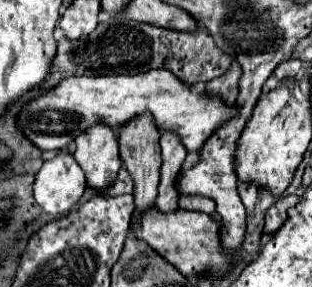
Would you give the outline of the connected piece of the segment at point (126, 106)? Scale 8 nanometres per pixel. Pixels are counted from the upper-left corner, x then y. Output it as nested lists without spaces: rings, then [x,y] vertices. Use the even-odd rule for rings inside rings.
[[[162,67],[162,69],[150,69],[146,73],[138,73],[138,75],[100,75],[100,77],[82,75],[82,77],[64,79],[56,89],[52,89],[46,95],[40,95],[32,103],[28,103],[22,109],[18,123],[20,123],[22,133],[42,151],[62,151],[62,149],[66,149],[66,145],[70,141],[74,141],[80,133],[84,133],[92,125],[104,123],[112,129],[120,129],[128,121],[144,115],[144,113],[150,113],[160,131],[176,133],[188,153],[198,153],[204,147],[204,143],[208,141],[208,137],[218,127],[222,127],[226,121],[230,121],[238,111],[240,111],[238,105],[226,105],[220,95],[214,95],[208,91],[202,91],[202,93],[192,91],[190,85],[186,85],[184,81],[180,83],[180,79],[170,69]]]

